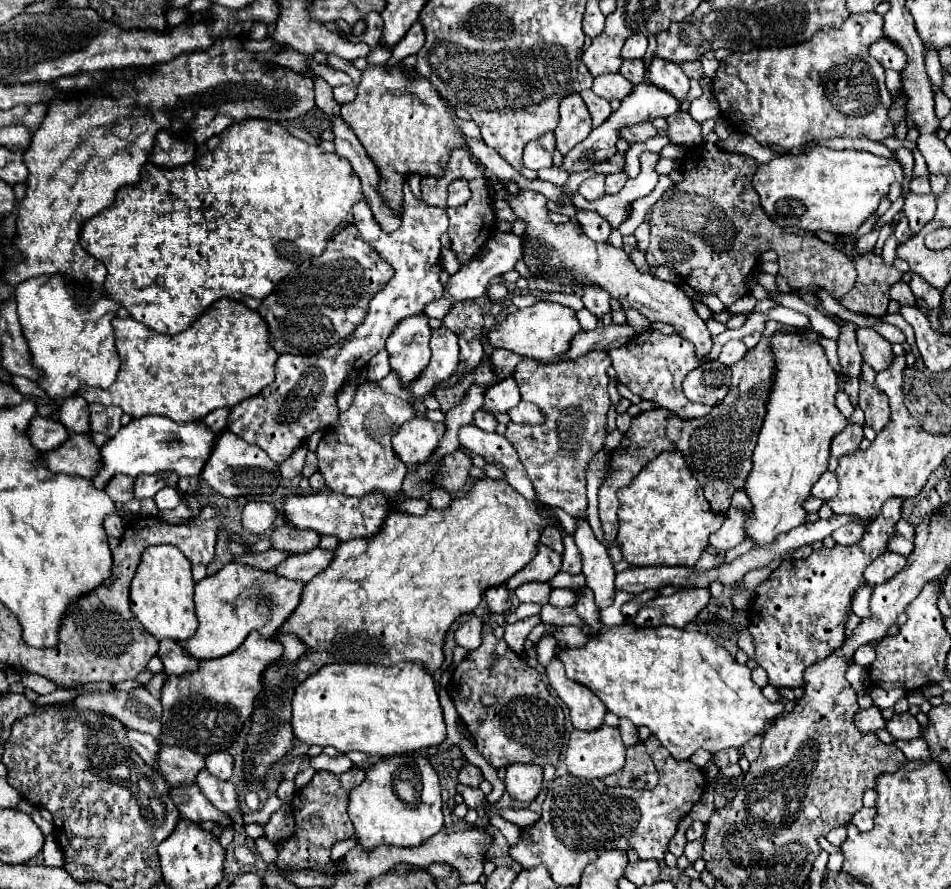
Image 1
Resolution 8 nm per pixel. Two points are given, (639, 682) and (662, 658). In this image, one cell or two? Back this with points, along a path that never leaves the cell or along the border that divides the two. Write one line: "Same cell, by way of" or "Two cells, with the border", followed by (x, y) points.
Same cell, by way of (644, 681)

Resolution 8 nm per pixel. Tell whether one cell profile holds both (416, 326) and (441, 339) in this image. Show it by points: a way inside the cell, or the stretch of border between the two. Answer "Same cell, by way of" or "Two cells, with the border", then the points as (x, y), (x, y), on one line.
Two cells, with the border (407, 389), (415, 379), (419, 378), (424, 368), (429, 364), (431, 356), (429, 343), (432, 330)

